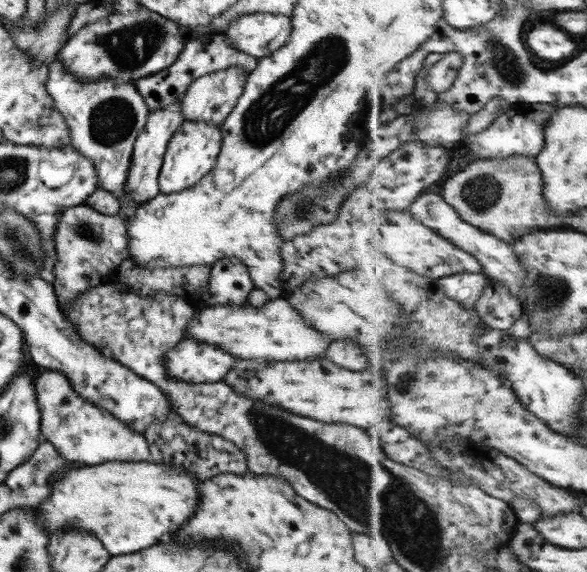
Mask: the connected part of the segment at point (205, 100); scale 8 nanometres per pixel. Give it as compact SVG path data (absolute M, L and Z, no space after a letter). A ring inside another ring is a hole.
M226 68L193 80L180 98L181 114L184 120L199 120L219 126L235 107L236 98L242 93L246 76L247 72L244 72L242 68Z

